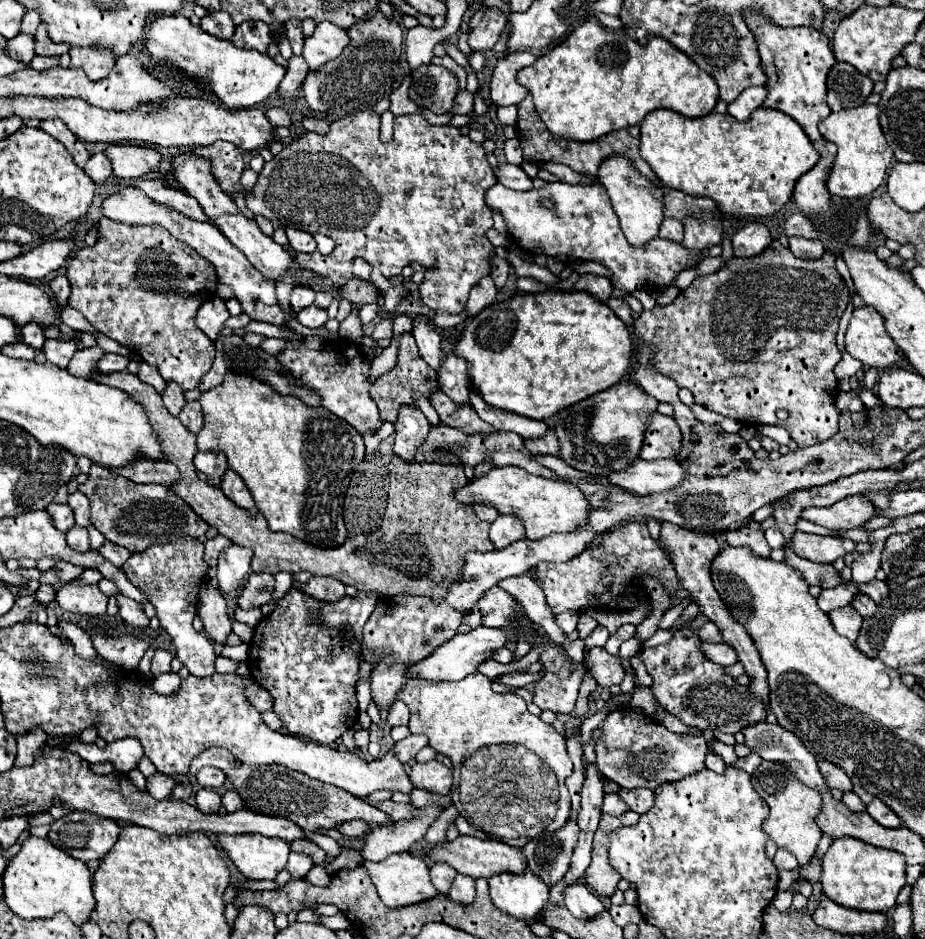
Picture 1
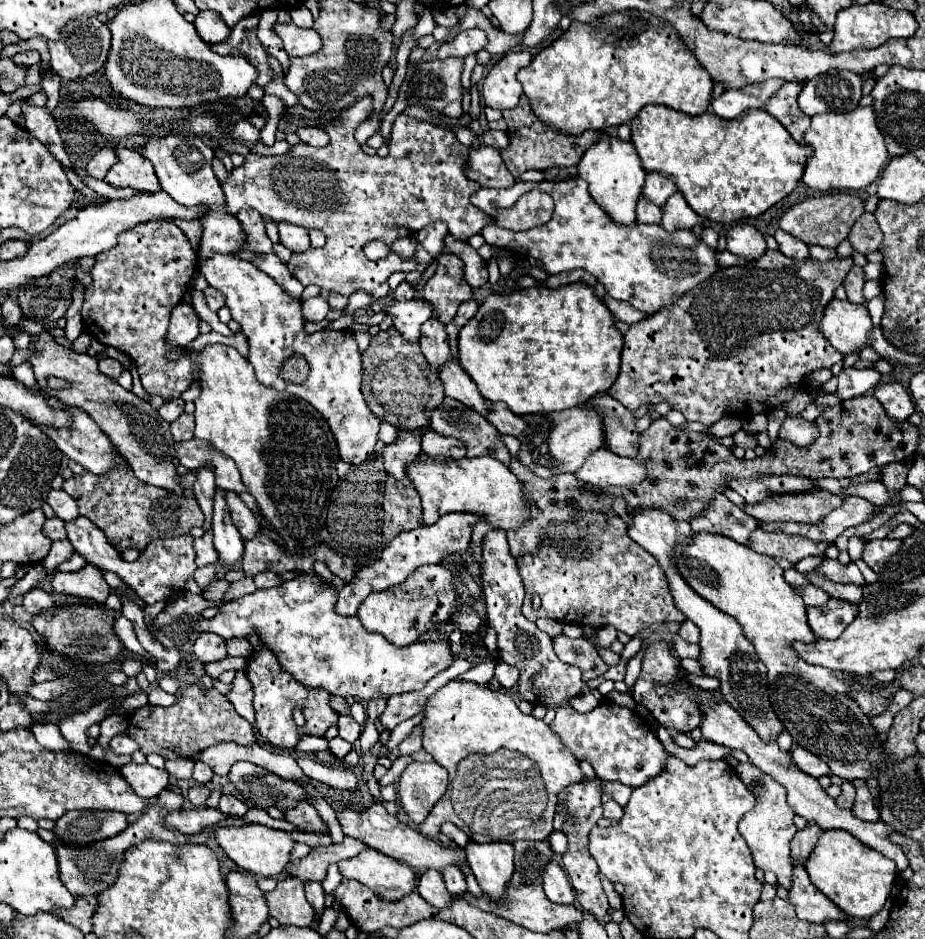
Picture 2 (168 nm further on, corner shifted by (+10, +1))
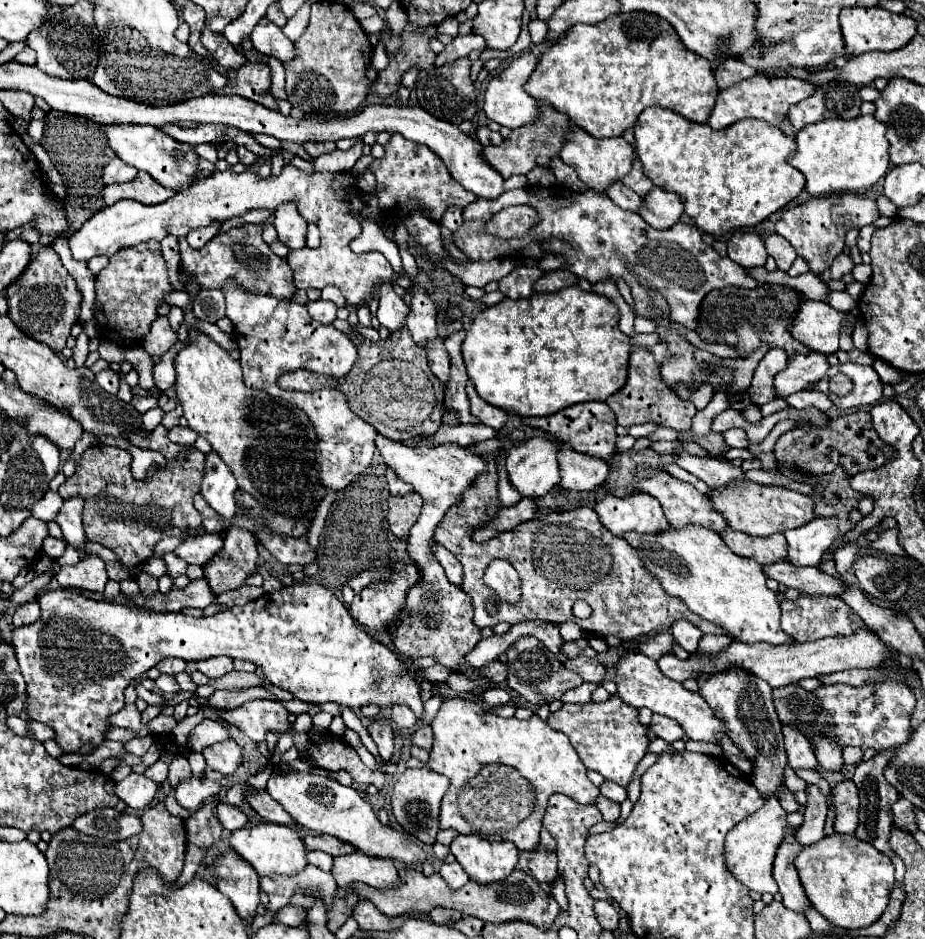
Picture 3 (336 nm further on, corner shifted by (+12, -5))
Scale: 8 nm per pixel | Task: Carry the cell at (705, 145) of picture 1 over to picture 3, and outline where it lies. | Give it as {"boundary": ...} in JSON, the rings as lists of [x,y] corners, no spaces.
{"boundary":[[[649,107],[635,123],[635,153],[643,163],[647,177],[653,185],[677,193],[685,203],[685,213],[697,223],[697,227],[715,237],[727,235],[739,227],[753,227],[761,223],[803,191],[803,173],[789,165],[789,157],[795,151],[797,145],[791,137],[783,135],[779,127],[759,119],[741,119],[739,123],[715,131],[709,125],[693,123],[673,111]]]}

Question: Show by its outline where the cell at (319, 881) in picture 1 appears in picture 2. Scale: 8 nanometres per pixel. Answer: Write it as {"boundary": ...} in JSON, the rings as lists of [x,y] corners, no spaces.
{"boundary":[[[309,881],[309,883],[305,883],[305,891],[307,891],[307,901],[313,905],[315,917],[319,919],[321,913],[323,913],[323,909],[325,909],[325,893],[323,893],[323,887],[317,881]]]}

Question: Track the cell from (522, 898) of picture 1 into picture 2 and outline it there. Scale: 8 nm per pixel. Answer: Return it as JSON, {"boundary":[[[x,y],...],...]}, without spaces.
{"boundary":[[[505,841],[475,843],[465,847],[469,867],[483,893],[499,899],[513,875],[513,845]]]}

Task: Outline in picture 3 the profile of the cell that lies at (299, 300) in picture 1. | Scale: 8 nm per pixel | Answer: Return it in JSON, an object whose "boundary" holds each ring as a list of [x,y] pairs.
{"boundary":[[[245,223],[237,229],[231,229],[229,233],[213,237],[205,247],[193,249],[187,239],[179,239],[181,245],[181,263],[185,271],[203,287],[203,289],[221,289],[223,281],[233,277],[239,281],[247,291],[261,291],[279,299],[291,299],[295,293],[293,285],[293,273],[285,259],[277,257],[269,245],[261,237],[263,225]]]}

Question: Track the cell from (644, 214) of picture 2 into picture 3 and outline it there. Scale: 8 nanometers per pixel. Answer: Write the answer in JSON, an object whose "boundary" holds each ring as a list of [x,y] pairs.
{"boundary":[[[623,183],[611,187],[611,193],[607,193],[607,197],[609,197],[615,205],[619,205],[621,209],[627,209],[627,211],[633,211],[633,213],[637,213],[637,211],[641,209],[641,205],[643,205],[643,197],[635,195],[635,193],[633,193],[629,187],[625,187]]]}

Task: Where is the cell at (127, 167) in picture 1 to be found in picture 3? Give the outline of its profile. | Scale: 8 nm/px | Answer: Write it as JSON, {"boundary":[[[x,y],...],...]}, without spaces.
{"boundary":[[[139,171],[133,181],[105,185],[105,189],[103,189],[103,199],[107,205],[113,205],[121,199],[133,199],[143,205],[157,205],[157,203],[167,201],[173,195],[175,193],[171,193],[169,189],[159,189],[159,185],[155,185],[155,181],[151,181],[151,175],[143,173],[143,171]]]}

